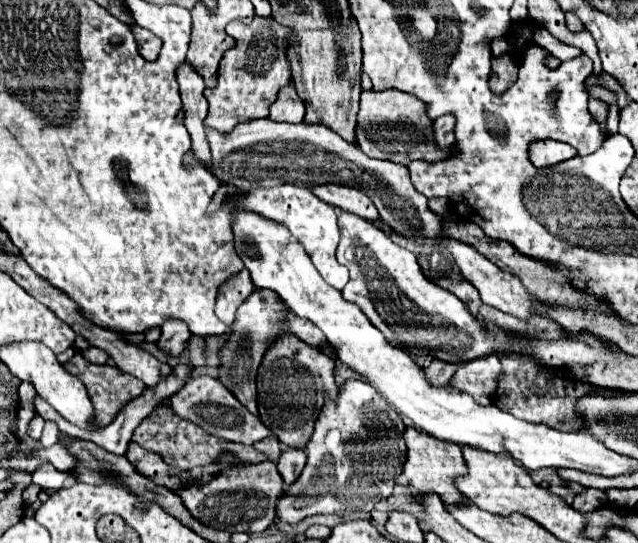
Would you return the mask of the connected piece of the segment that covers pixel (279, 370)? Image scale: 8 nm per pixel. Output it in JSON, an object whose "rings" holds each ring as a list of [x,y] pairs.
{"rings":[[[293,335],[277,339],[265,353],[257,371],[259,419],[287,447],[303,449],[313,435],[313,423],[323,409],[325,397],[337,399],[339,385],[335,383],[335,361],[323,351],[301,343]]]}

